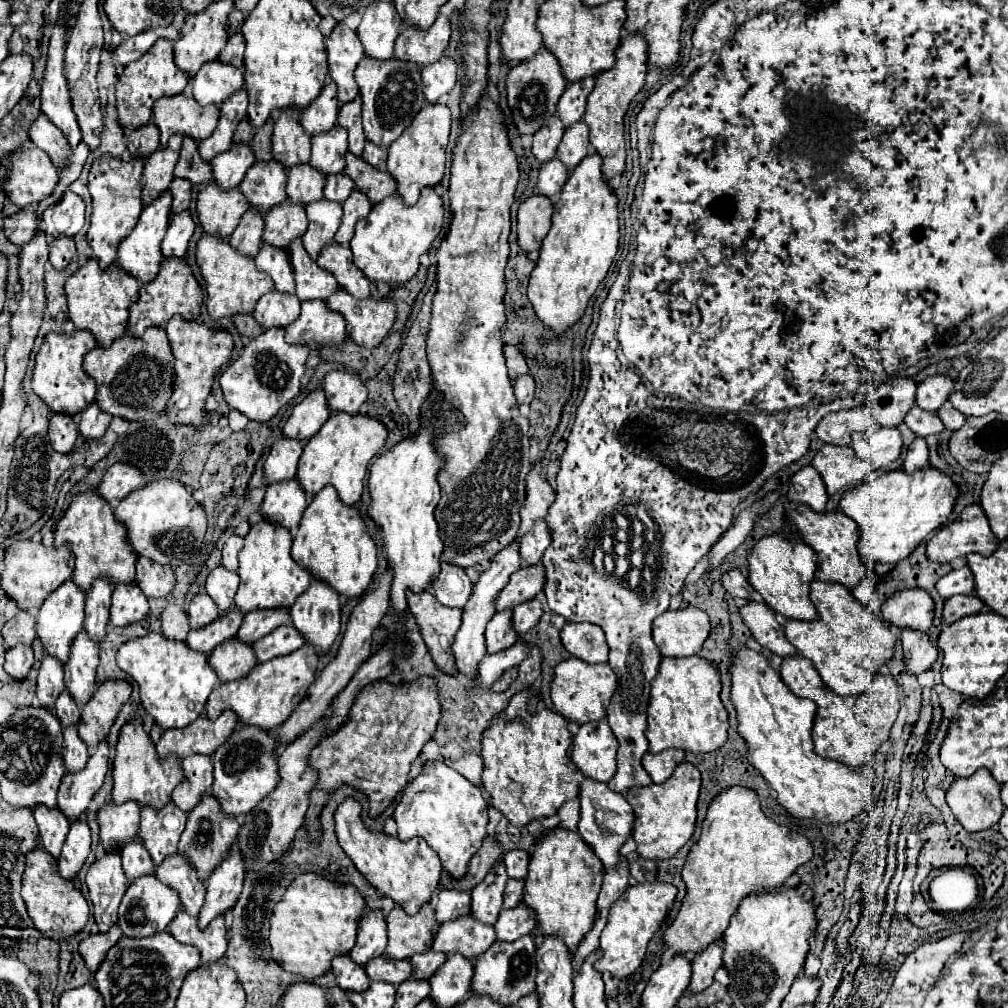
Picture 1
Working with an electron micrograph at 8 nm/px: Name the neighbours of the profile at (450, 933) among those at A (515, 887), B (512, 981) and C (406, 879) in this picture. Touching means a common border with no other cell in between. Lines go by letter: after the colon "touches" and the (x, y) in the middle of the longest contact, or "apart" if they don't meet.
A: apart
B: touches (484, 950)
C: apart

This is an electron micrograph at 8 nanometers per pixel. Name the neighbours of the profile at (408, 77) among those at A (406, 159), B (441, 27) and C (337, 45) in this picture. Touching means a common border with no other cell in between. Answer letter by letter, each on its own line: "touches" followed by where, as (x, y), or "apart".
A: touches (407, 125)
B: touches (407, 60)
C: touches (355, 77)

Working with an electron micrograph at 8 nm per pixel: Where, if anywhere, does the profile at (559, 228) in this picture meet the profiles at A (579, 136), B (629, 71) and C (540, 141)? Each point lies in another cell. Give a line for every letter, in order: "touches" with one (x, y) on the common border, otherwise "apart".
A: touches (581, 161)
B: touches (601, 164)
C: apart

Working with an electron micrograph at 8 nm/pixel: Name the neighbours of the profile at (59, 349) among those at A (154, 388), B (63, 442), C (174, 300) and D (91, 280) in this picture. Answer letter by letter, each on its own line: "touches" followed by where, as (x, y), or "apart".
A: touches (88, 374)
B: touches (63, 413)
C: apart
D: touches (89, 332)

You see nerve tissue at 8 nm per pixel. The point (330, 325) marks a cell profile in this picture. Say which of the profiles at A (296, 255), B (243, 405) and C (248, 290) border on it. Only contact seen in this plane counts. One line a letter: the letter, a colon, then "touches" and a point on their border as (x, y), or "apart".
A: touches (313, 299)
B: touches (292, 342)
C: apart

